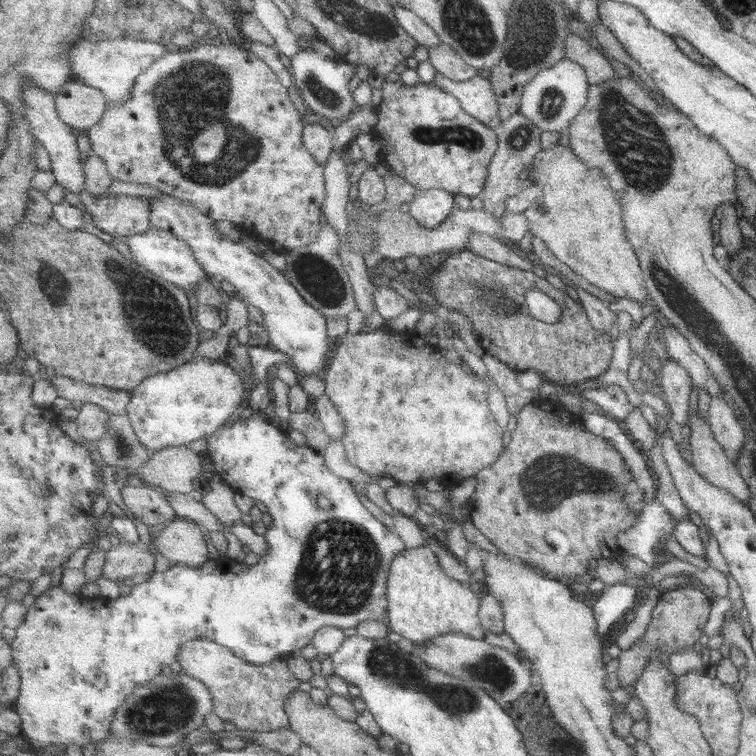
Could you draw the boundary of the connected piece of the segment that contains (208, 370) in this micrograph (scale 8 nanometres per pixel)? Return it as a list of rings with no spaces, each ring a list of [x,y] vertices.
[[[195,356],[184,366],[147,379],[133,394],[129,418],[139,440],[150,451],[188,446],[213,436],[244,407],[243,378],[224,360]]]

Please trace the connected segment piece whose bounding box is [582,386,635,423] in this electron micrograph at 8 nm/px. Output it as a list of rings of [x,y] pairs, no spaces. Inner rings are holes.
[[[619,386],[588,389],[582,396],[599,405],[603,411],[612,418],[617,418],[621,423],[624,423],[628,415],[635,410],[628,396]]]

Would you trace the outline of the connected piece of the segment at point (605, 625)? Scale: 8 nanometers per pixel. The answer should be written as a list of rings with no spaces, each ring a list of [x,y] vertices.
[[[622,582],[608,585],[604,589],[594,606],[598,618],[598,634],[602,638],[606,638],[606,634],[610,634],[618,622],[626,617],[627,612],[634,608],[636,598],[636,587]]]

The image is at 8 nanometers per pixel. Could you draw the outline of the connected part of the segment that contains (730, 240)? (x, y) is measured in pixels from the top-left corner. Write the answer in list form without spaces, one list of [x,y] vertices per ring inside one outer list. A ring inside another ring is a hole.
[[[720,204],[714,211],[714,216],[720,221],[720,229],[716,231],[717,240],[725,246],[727,258],[740,249],[744,249],[743,236],[738,227],[736,209],[732,204]]]

